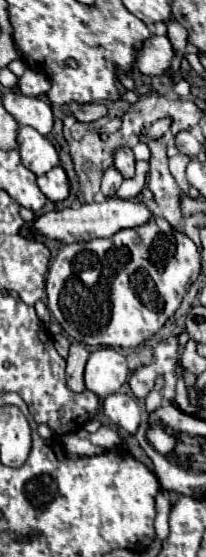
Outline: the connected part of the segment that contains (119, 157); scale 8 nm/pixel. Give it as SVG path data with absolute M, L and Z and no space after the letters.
M120 148L114 152L114 166L123 178L135 176L135 158L131 148Z

